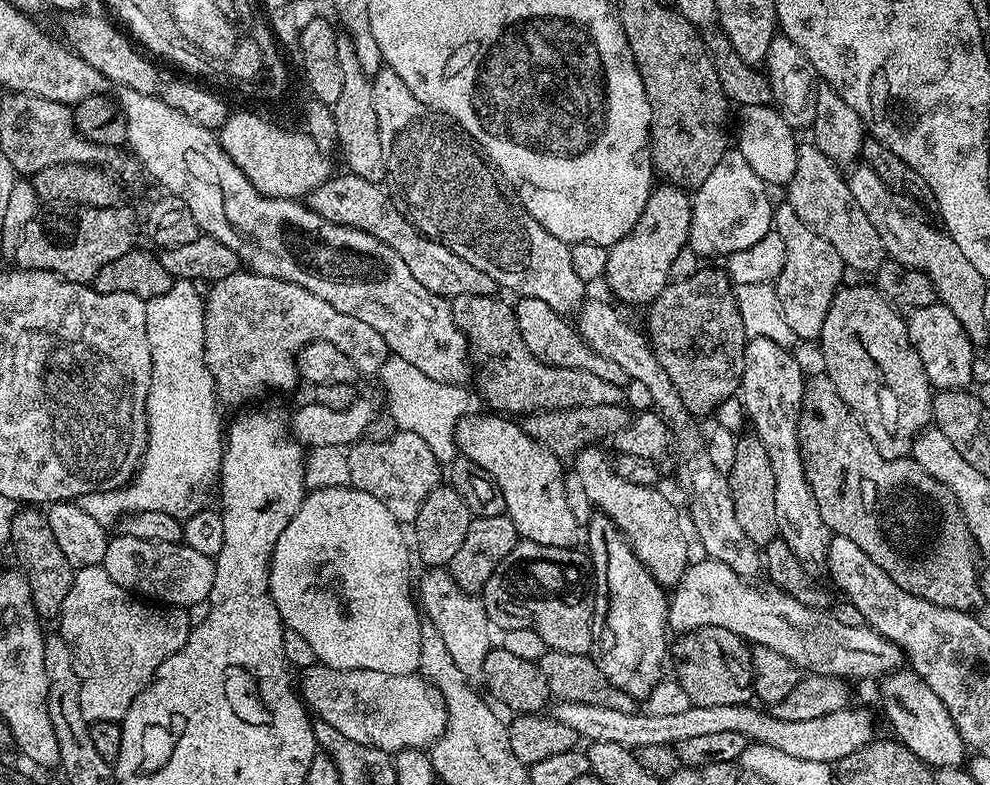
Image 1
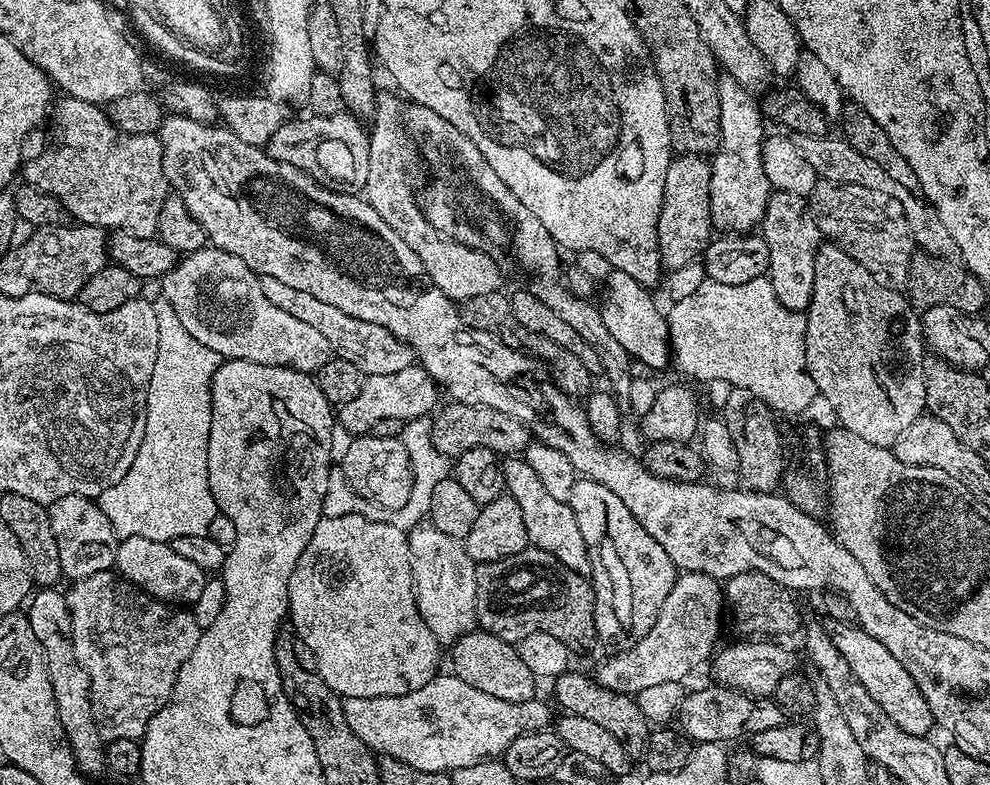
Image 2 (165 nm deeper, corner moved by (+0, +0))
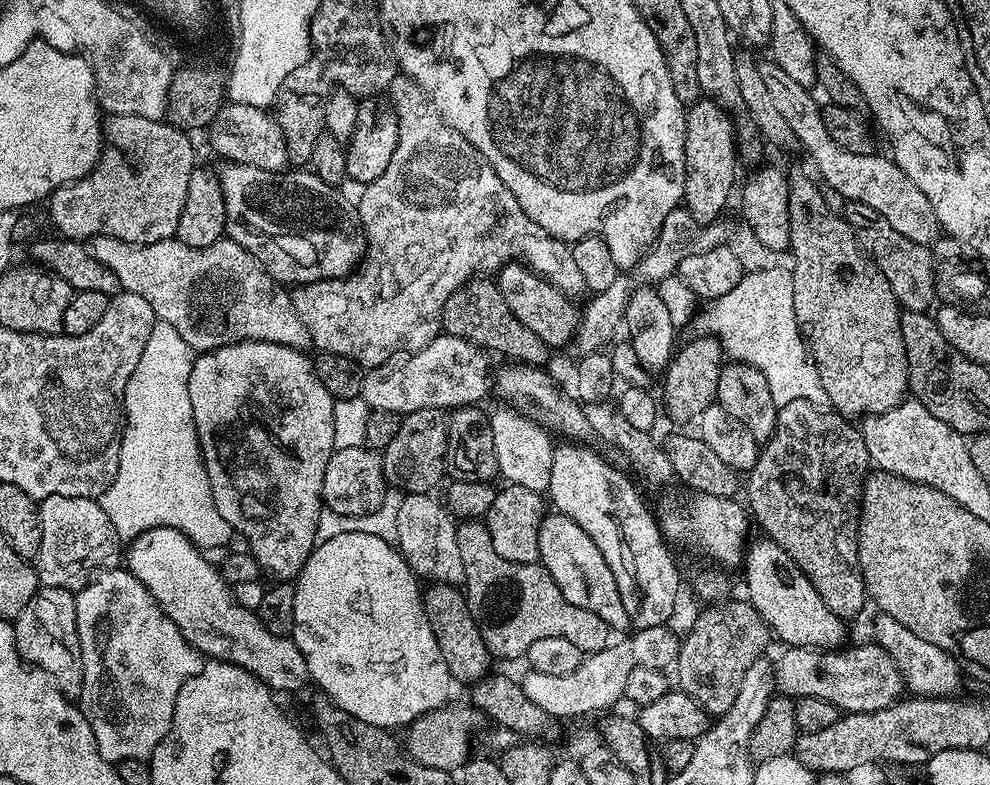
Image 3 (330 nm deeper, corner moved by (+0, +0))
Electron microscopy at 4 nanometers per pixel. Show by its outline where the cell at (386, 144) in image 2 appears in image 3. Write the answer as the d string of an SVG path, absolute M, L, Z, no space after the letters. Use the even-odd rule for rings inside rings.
M397 74L390 82L386 96L398 118L398 146L394 150L394 158L390 158L390 166L386 166L382 178L378 178L373 184L367 185L361 191L364 193L360 196L358 223L366 237L366 255L362 261L362 267L339 280L315 280L312 284L293 287L290 292L294 302L294 310L298 310L298 318L302 318L302 326L306 326L306 330L310 330L313 345L320 352L342 354L365 369L377 368L380 364L399 357L401 354L417 352L419 348L428 345L435 336L441 335L442 310L446 306L446 298L450 298L450 294L454 294L454 290L458 290L463 284L467 284L469 280L479 277L481 274L495 274L504 265L513 262L522 263L533 272L537 272L539 276L545 276L555 288L562 290L562 294L566 294L569 298L580 298L580 295L585 295L588 292L586 278L582 278L581 272L578 271L578 265L574 262L572 244L542 230L542 226L538 226L538 222L534 222L534 218L530 218L530 214L526 214L526 210L522 210L522 206L518 206L518 198L514 198L514 194L510 194L510 190L506 190L506 182L502 182L502 178L498 178L498 174L492 169L490 162L486 162L486 158L477 148L470 146L470 142L466 142L466 138L462 138L462 134L458 134L458 130L454 130L444 121L442 114L438 114L434 102L422 90L422 86L414 83L409 76Z

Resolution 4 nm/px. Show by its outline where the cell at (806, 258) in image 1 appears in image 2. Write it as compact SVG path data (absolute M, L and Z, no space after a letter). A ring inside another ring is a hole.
M773 191L766 202L762 235L768 247L766 276L774 286L778 302L782 302L782 306L791 312L807 313L814 294L814 258L822 243L807 199L798 194Z

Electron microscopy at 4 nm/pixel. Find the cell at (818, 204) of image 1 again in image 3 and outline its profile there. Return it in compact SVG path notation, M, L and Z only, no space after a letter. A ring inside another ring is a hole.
M862 202L845 203L842 215L844 221L851 226L852 233L856 235L860 251L875 264L877 270L887 278L890 286L896 291L896 300L901 309L909 312L931 309L932 300L937 299L931 247L910 242L910 238L898 234L898 230L894 230L894 226L890 226L890 222L882 218L882 214L878 214L878 210L870 210L870 206Z

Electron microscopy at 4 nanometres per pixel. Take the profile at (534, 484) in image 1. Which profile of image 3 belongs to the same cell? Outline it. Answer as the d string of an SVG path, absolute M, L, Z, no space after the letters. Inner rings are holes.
M552 510L545 515L538 532L539 563L554 578L558 590L562 590L562 598L573 606L582 606L582 610L590 610L598 614L602 622L613 633L629 627L626 606L622 606L622 594L618 594L618 582L614 582L614 570L606 566L606 558L602 558L602 550L594 546L594 538L578 526L569 516Z

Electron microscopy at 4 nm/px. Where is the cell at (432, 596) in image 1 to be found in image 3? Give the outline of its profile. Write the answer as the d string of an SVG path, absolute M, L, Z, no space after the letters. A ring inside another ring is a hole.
M414 492L401 499L395 543L417 577L428 582L460 586L464 583L464 571L462 558L458 555L458 524L447 507L441 501L439 504L434 497L426 492Z

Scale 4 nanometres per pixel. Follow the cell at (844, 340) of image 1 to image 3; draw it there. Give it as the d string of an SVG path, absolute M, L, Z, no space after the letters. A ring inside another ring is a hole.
M791 173L788 181L788 209L790 210L790 271L794 282L794 318L804 335L812 360L822 378L824 399L841 416L863 418L898 406L905 399L908 387L906 346L902 342L900 313L896 291L877 270L875 264L860 251L856 235L844 221L826 206L817 181L802 173Z

